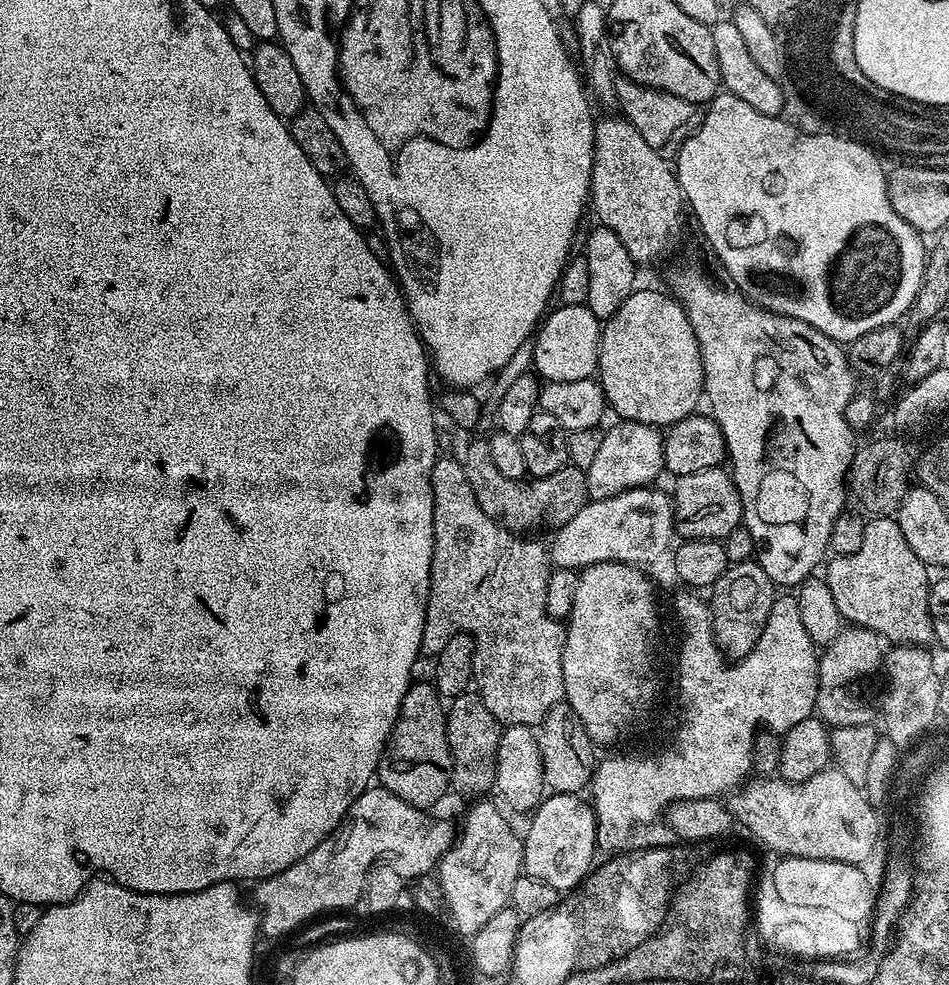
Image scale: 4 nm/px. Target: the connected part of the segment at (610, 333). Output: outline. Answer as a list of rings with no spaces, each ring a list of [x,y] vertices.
[[[637,287],[618,306],[618,314],[603,321],[600,330],[598,383],[604,391],[607,407],[617,412],[621,421],[644,423],[659,430],[667,430],[674,422],[693,415],[696,403],[704,396],[704,367],[694,326],[690,326],[688,311],[675,296],[656,288]]]

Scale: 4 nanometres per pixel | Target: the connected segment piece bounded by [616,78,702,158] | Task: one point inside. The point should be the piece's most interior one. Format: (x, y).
(665, 121)

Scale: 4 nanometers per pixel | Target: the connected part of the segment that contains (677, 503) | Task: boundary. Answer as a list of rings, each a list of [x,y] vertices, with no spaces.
[[[723,467],[707,468],[681,476],[675,483],[676,489],[670,492],[672,509],[677,533],[684,540],[720,540],[728,536],[730,530],[741,527],[744,511],[731,471]]]

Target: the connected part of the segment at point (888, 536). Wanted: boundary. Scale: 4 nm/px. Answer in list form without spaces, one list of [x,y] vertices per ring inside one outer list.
[[[878,516],[869,519],[864,526],[864,533],[862,534],[862,547],[854,554],[846,554],[845,556],[833,555],[827,561],[826,567],[822,572],[822,579],[827,584],[831,597],[834,598],[834,605],[837,606],[838,614],[841,621],[847,622],[849,625],[857,628],[865,628],[871,632],[876,632],[885,641],[890,641],[893,645],[917,645],[928,646],[933,643],[932,638],[932,623],[928,617],[928,589],[930,587],[930,573],[929,565],[923,564],[918,558],[918,554],[914,554],[914,550],[910,550],[910,542],[906,542],[906,538],[902,538],[902,530],[900,529],[900,523],[896,521],[892,516]]]

